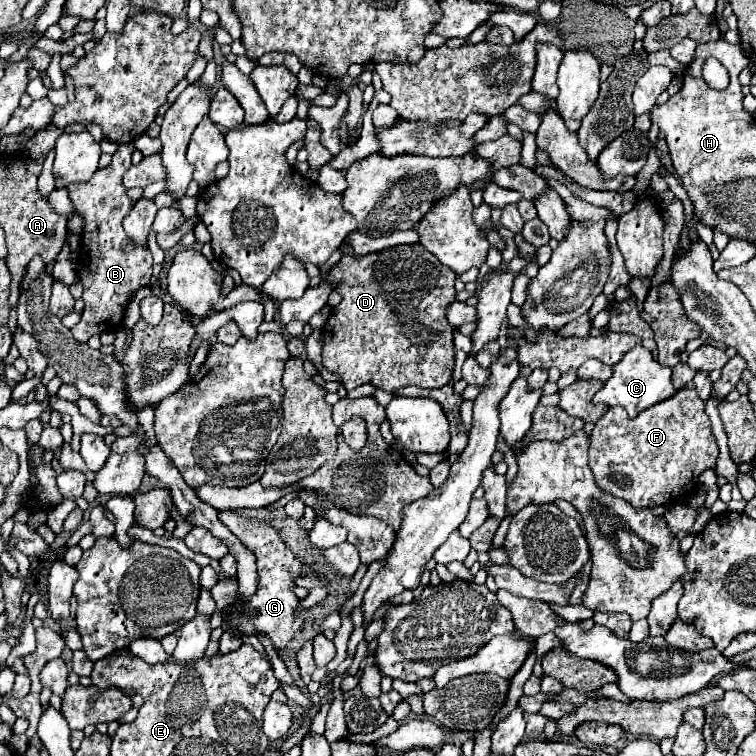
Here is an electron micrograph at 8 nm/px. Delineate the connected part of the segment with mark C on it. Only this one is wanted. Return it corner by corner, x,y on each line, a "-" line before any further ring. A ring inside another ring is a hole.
635,346
633,350
629,350
627,356
623,356
623,360
615,364
613,370
613,376
605,382
603,390
595,394
595,404
603,402
607,406
623,406
631,418
639,416
639,412
651,408
653,404
671,398
677,392
671,382
671,368
661,366
657,360
653,360
651,352
643,346

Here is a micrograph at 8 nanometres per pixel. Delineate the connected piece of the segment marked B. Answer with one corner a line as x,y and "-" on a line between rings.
133,143
121,144
112,155
107,168
99,168
91,180
73,182
67,186
69,198
75,210
85,218
85,228
81,234
81,252
77,260
79,280
83,284
85,310
81,322
73,328
75,340
87,342
93,334
101,334
107,328
117,330
123,324
123,316
129,304
129,294
139,286
149,284
153,258
147,246
139,246
129,240
123,230
123,218
133,210
135,202
127,196
127,188
121,184
123,174
132,165

